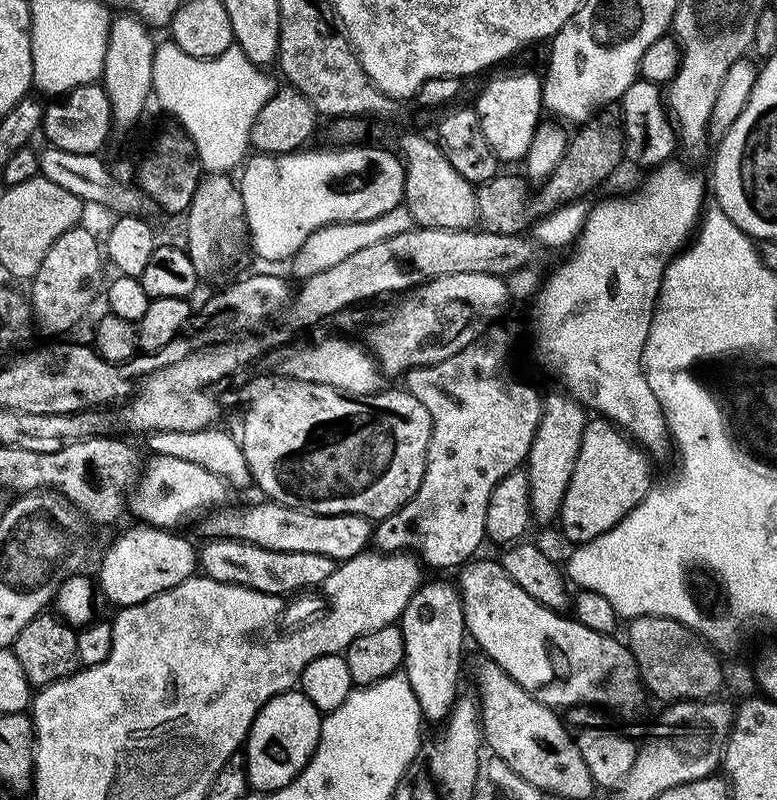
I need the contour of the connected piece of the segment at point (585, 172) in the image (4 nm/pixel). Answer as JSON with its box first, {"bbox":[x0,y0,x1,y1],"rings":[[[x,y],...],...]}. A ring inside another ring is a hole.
{"bbox":[476,111,625,236],"rings":[[[601,111],[591,120],[579,125],[575,132],[576,137],[573,135],[567,141],[567,148],[558,166],[537,187],[540,189],[533,196],[528,193],[530,184],[523,175],[520,177],[499,174],[476,188],[478,220],[487,231],[507,236],[527,233],[537,220],[558,210],[563,204],[571,204],[584,198],[587,192],[598,187],[607,176],[614,175],[620,163],[625,163],[624,129],[621,117],[615,111]]]}

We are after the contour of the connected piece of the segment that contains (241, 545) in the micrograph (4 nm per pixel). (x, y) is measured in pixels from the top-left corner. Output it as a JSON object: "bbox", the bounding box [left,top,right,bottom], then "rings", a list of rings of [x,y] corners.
{"bbox":[198,538,334,597],"rings":[[[212,538],[207,541],[208,545],[205,548],[201,547],[198,552],[198,568],[202,573],[205,572],[206,575],[209,576],[212,582],[226,582],[229,586],[236,586],[236,584],[241,584],[242,587],[248,588],[247,590],[251,590],[252,592],[265,592],[266,594],[270,594],[271,596],[283,597],[285,595],[284,592],[292,592],[291,594],[299,593],[301,590],[308,590],[312,587],[311,584],[315,584],[315,586],[320,586],[323,584],[324,580],[330,578],[333,569],[334,562],[330,558],[326,558],[320,554],[302,554],[301,552],[279,552],[278,550],[266,550],[262,546],[254,546],[253,544],[248,544],[244,540],[229,540],[227,538]]]}

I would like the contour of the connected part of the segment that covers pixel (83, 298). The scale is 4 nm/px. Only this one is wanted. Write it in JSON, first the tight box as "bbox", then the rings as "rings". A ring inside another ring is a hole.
{"bbox":[30,226,108,332],"rings":[[[77,226],[68,231],[64,232],[62,236],[55,240],[54,244],[48,250],[48,254],[46,254],[46,258],[42,261],[42,266],[39,267],[38,272],[35,277],[30,280],[30,286],[32,286],[32,300],[30,296],[30,308],[33,313],[36,312],[38,315],[44,319],[45,326],[54,331],[54,332],[68,332],[70,330],[74,330],[76,328],[86,328],[94,323],[96,323],[103,314],[106,314],[107,311],[107,285],[108,278],[104,276],[104,268],[106,269],[104,258],[102,255],[102,246],[100,246],[95,238],[95,236],[86,228],[85,226]]]}

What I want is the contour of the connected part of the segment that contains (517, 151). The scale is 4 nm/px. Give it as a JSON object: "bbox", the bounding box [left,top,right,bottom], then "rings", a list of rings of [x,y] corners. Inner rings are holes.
{"bbox":[474,72,544,162],"rings":[[[504,72],[484,84],[474,103],[482,134],[500,162],[523,161],[530,150],[536,128],[542,123],[544,85],[539,75],[532,72]]]}

